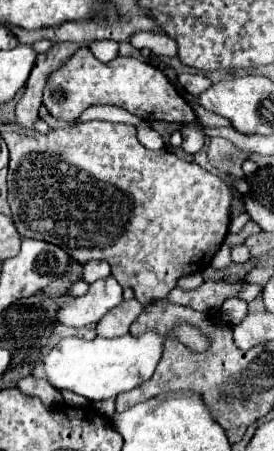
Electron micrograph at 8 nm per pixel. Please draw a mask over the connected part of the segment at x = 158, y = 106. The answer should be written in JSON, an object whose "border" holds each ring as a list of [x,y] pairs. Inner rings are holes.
{"border":[[[79,48],[65,66],[49,76],[43,92],[43,104],[47,106],[49,114],[67,122],[77,120],[83,110],[87,110],[87,106],[115,104],[147,122],[163,120],[171,124],[199,126],[193,108],[177,94],[177,90],[161,70],[153,68],[147,62],[123,56],[117,56],[109,64],[103,64],[91,54],[89,48]]]}

